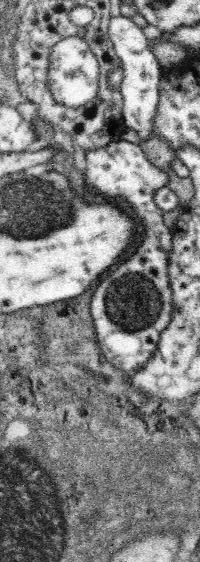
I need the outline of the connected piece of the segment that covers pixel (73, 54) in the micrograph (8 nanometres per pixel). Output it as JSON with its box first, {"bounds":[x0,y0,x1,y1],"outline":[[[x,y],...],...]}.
{"bounds":[46,38,102,110],"outline":[[[66,38],[52,46],[52,50],[48,54],[46,78],[48,78],[46,86],[52,94],[52,98],[66,110],[78,110],[98,96],[102,72],[100,72],[96,54],[92,54],[90,46],[82,38]]]}

